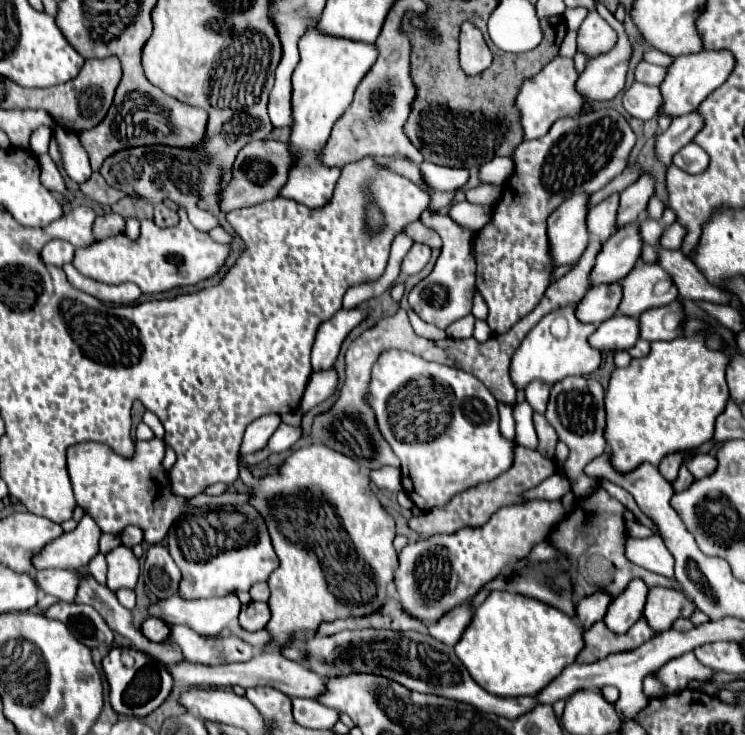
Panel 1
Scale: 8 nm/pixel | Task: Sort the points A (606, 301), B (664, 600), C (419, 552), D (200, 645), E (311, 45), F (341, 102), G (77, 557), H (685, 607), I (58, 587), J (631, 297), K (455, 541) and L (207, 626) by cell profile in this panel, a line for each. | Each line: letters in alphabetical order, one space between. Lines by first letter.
A
B H
C K
D
E F
G
I
J
L

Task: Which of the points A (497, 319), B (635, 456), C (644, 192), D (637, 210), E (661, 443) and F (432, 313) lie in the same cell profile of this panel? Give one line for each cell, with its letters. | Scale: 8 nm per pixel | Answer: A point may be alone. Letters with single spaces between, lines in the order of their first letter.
A
B E
C D
F

